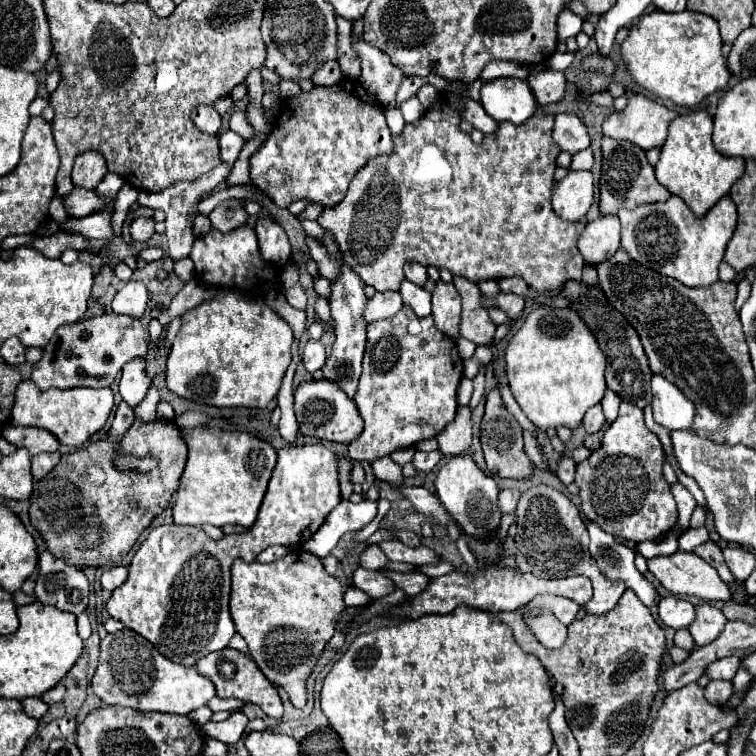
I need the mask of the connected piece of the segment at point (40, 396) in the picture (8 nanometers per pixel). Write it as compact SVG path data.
M24 380L16 390L16 404L12 408L12 422L20 426L36 426L52 432L62 446L86 444L106 424L114 406L110 388L50 388L40 390L32 380Z

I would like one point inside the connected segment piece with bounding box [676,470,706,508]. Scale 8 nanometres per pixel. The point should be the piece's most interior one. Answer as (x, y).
(691, 484)

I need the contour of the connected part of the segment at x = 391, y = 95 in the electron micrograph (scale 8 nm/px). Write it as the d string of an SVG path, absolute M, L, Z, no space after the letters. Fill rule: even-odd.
M352 40L352 46L362 62L362 86L384 106L396 106L396 92L404 74L396 66L392 66L388 54L378 50L376 46L370 46L362 40Z

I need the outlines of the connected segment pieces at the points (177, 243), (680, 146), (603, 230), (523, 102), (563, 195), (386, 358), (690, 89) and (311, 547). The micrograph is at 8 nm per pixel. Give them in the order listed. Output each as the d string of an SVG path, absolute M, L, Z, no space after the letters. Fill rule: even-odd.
M220 164L218 168L210 170L208 174L202 174L198 180L186 184L186 182L178 182L178 184L172 184L168 186L164 192L160 194L152 194L152 192L140 192L138 194L138 204L140 206L148 206L148 208L160 208L166 212L166 236L168 236L168 252L170 252L170 258L172 260L180 260L180 258L186 258L192 250L192 244L194 244L194 234L192 234L192 224L194 224L194 218L198 216L198 202L202 196L210 194L222 180L226 180L226 176L230 174L228 166Z
M698 110L686 116L676 116L670 122L668 138L660 150L660 160L654 166L656 178L672 194L680 196L696 216L704 216L720 198L728 196L732 184L744 174L742 158L728 158L716 152L712 144L713 117Z
M600 216L590 222L580 240L578 250L586 264L598 266L604 260L610 260L620 248L620 220L616 216Z
M496 78L480 88L480 102L496 122L524 124L534 112L536 102L528 84L518 78Z
M570 170L566 180L556 182L554 192L552 192L552 210L564 218L564 220L580 220L594 196L594 184L592 184L592 174L588 170L574 172Z
M404 306L394 318L368 324L366 336L368 340L366 340L362 376L354 396L358 412L364 420L364 432L354 442L348 444L348 456L350 460L356 462L374 462L384 454L416 446L422 440L438 436L440 430L444 430L444 426L448 426L448 422L452 422L452 418L456 416L458 410L456 388L460 384L464 370L456 344L436 328L432 316L418 318L408 306Z
M652 10L644 14L640 22L630 28L628 38L622 42L622 58L632 78L650 94L672 100L674 104L680 104L680 106L696 106L706 96L726 88L730 82L732 74L730 74L726 58L722 56L722 44L724 42L718 32L718 22L712 16L704 16L700 12L688 12L688 10L676 12L676 14Z
M342 500L326 518L324 526L310 538L302 548L318 558L330 554L330 550L338 544L338 540L348 532L358 532L366 524L370 524L376 516L376 502L362 500L360 504L352 504L350 500Z

